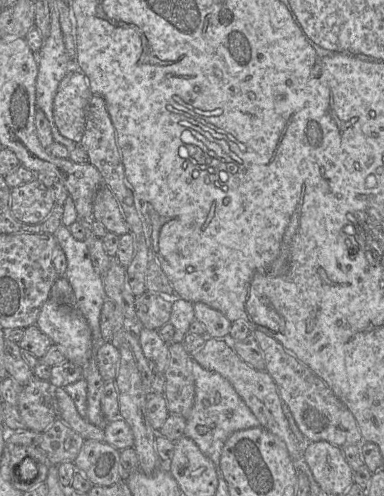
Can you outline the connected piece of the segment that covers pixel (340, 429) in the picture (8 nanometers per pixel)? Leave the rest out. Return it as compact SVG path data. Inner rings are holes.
M254 329L264 359L266 372L273 378L282 402L289 408L304 439L309 442L327 441L338 447L360 445L364 437L349 407L327 382L305 361L293 355L281 342L267 333Z

